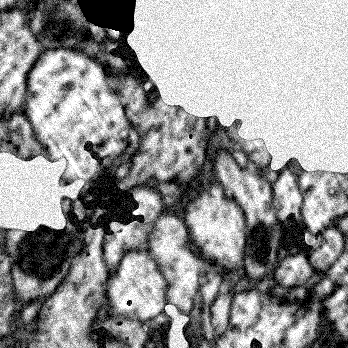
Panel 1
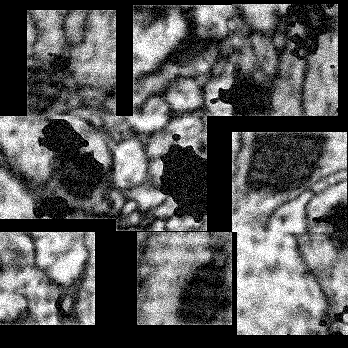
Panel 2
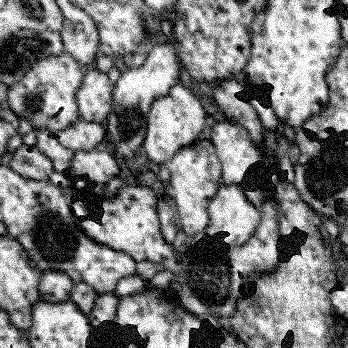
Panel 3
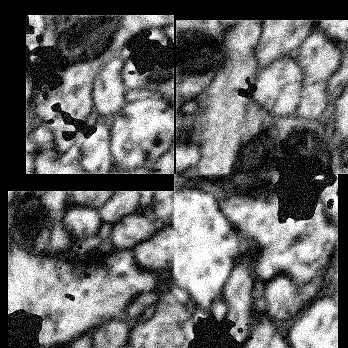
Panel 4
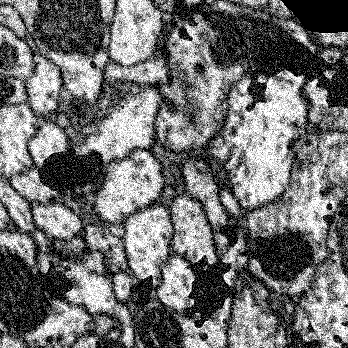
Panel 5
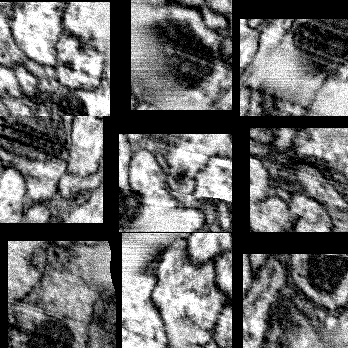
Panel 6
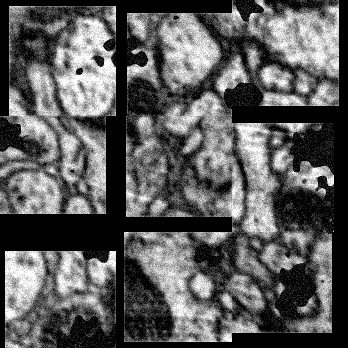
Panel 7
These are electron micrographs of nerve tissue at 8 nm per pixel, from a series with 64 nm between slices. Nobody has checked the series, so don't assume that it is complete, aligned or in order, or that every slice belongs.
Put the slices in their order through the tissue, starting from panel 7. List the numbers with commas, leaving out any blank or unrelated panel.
7, 4, 2, 1, 3, 5, 6

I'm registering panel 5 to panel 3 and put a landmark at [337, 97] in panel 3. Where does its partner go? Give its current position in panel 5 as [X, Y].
[297, 172]

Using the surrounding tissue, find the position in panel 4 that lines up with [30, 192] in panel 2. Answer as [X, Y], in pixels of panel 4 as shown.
[342, 51]

